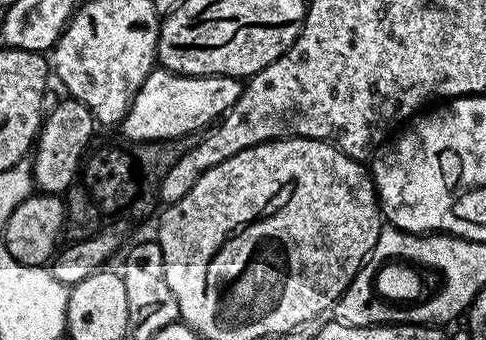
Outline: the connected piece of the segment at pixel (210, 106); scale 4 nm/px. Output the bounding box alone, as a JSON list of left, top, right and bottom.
[122,68,241,143]

